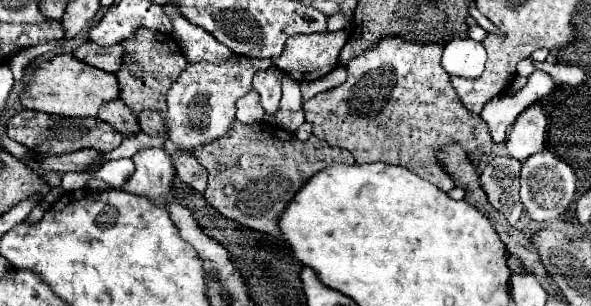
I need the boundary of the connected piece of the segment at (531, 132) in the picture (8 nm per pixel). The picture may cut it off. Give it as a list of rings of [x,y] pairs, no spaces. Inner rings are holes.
[[[534,101],[530,103],[514,121],[508,141],[506,141],[506,149],[510,151],[510,157],[524,161],[528,159],[532,153],[544,151],[544,135],[546,135],[546,111],[544,107]]]

